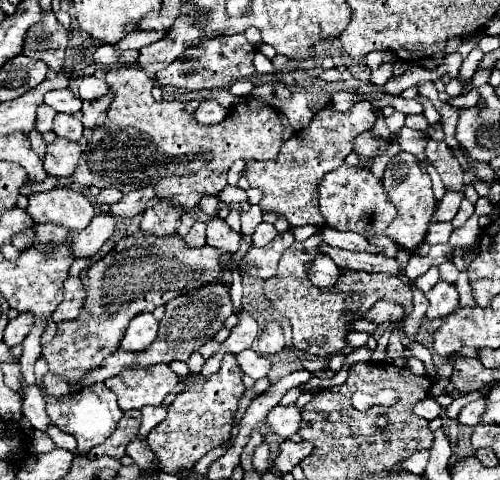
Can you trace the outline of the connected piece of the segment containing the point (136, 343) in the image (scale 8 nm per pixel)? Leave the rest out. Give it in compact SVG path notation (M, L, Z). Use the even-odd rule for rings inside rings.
M141 313L137 317L131 319L125 337L121 341L121 347L125 351L143 351L147 349L155 337L157 337L157 319L153 317L153 313Z

